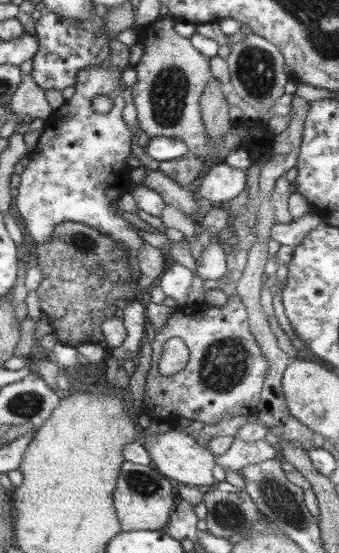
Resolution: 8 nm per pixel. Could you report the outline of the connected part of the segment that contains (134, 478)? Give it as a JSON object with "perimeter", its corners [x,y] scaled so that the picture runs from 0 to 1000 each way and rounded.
{"perimeter":[[[366,834],[348,850],[342,882],[330,888],[330,915],[357,962],[466,958],[487,955],[516,910],[519,877],[490,868],[448,843],[413,843]]]}

